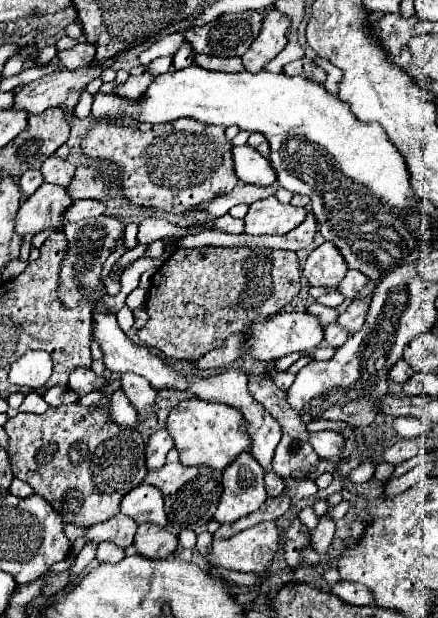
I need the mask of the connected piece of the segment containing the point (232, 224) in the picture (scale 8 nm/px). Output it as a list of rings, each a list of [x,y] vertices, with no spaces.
[[[229,214],[221,216],[221,218],[213,218],[213,220],[201,220],[201,222],[195,222],[193,226],[203,226],[203,228],[209,228],[209,230],[219,230],[219,232],[227,232],[227,234],[243,234],[243,219],[233,218]]]

